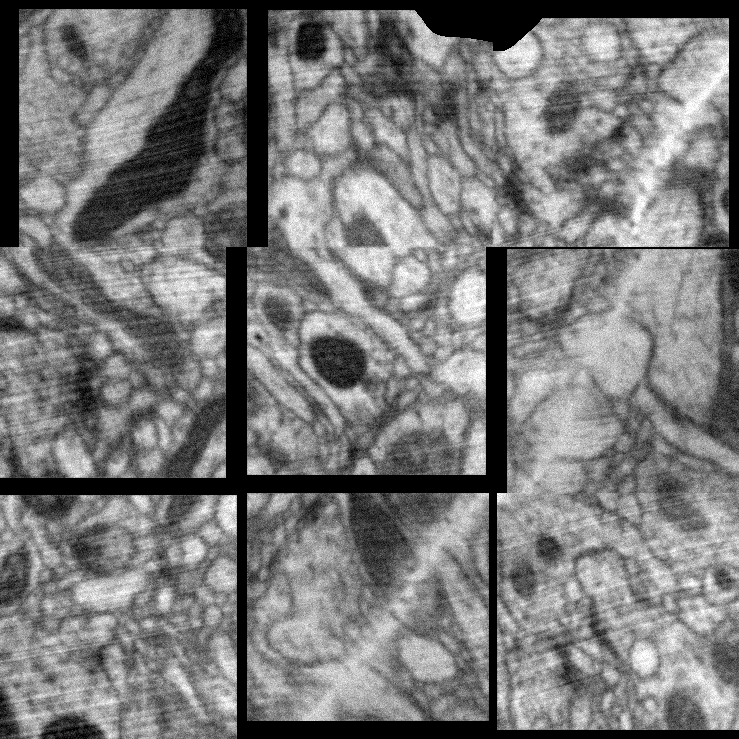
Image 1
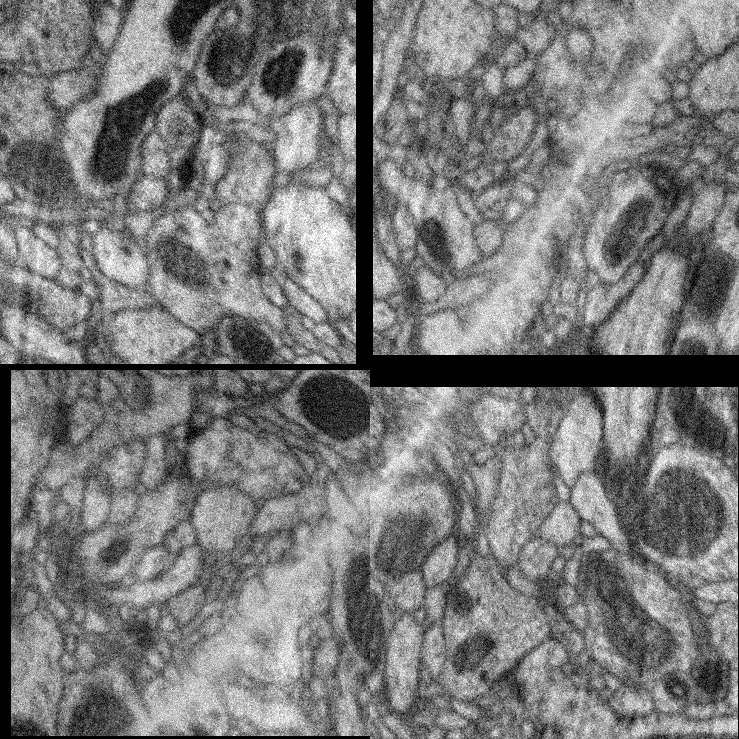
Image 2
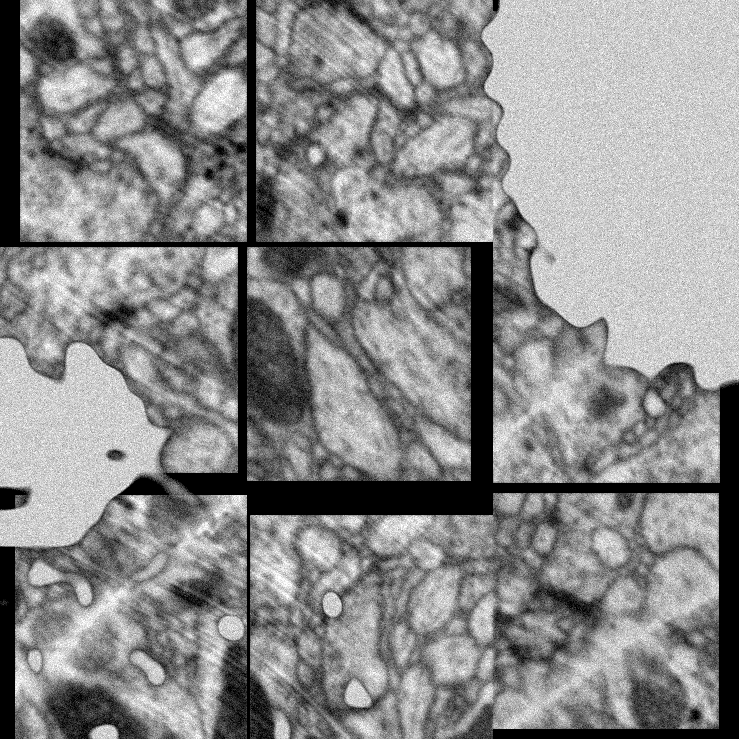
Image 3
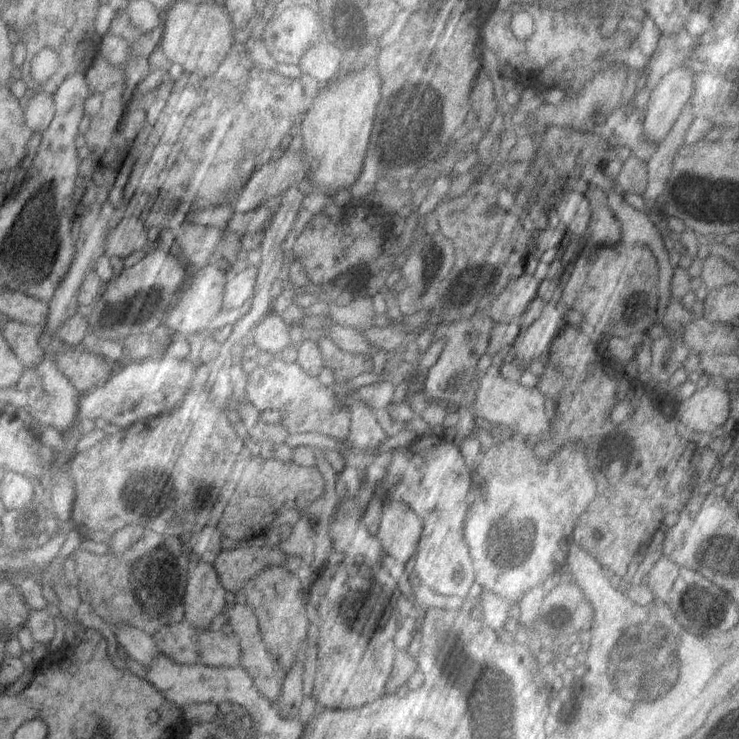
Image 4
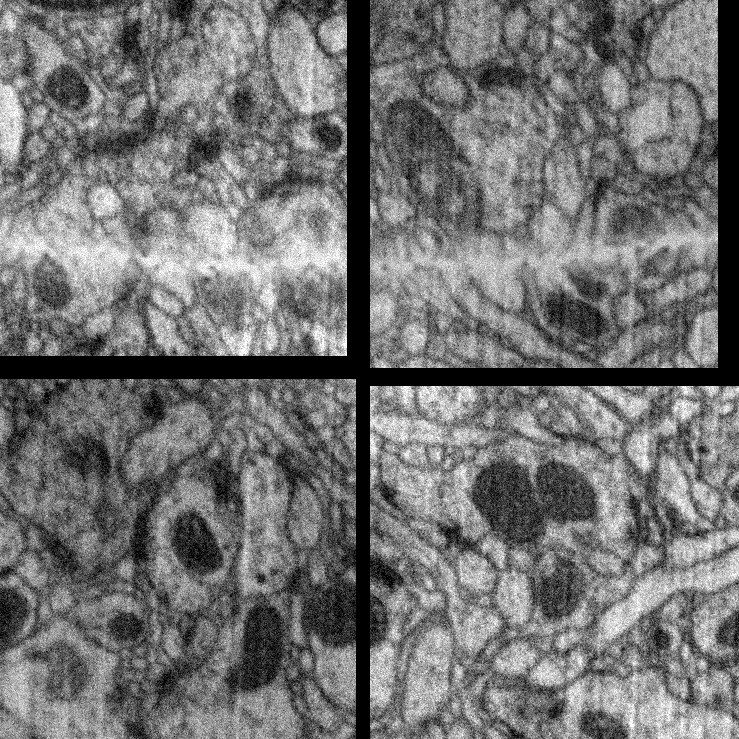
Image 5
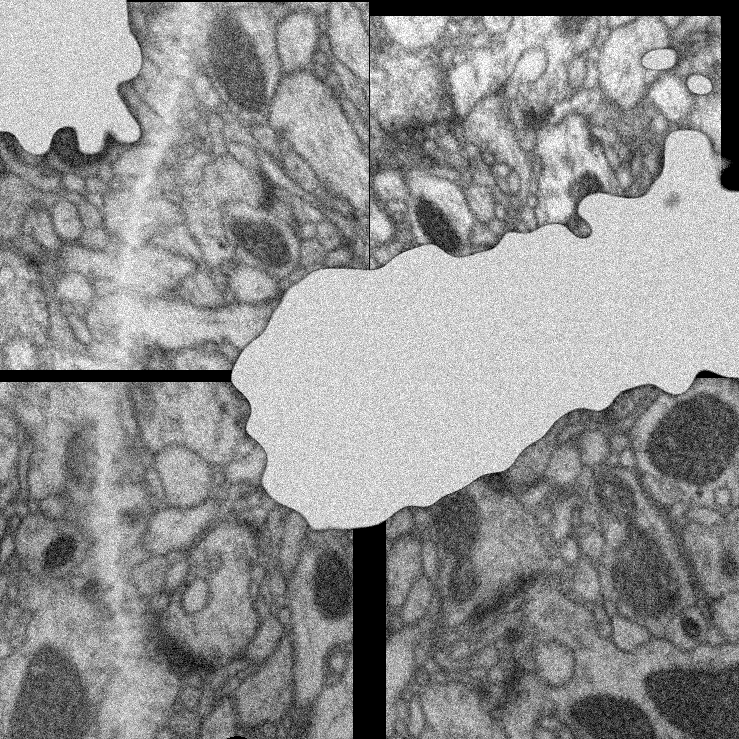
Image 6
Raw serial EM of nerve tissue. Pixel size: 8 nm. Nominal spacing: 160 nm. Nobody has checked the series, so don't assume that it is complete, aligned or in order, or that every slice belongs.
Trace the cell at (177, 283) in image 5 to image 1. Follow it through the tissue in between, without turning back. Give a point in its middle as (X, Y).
(185, 239)

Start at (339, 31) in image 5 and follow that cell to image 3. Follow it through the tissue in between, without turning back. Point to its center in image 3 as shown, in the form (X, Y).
(328, 295)

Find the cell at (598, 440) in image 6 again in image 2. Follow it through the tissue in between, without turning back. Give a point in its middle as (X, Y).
(561, 528)

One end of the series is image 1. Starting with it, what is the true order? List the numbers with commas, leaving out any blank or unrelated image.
1, 2, 6, 3, 4, 5

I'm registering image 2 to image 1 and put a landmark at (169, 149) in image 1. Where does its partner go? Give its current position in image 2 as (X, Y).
(101, 160)

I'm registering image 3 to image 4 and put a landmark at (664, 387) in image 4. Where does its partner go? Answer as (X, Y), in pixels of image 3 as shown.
(290, 136)

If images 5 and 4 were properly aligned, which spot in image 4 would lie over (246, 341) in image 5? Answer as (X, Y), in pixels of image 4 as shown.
(436, 359)

